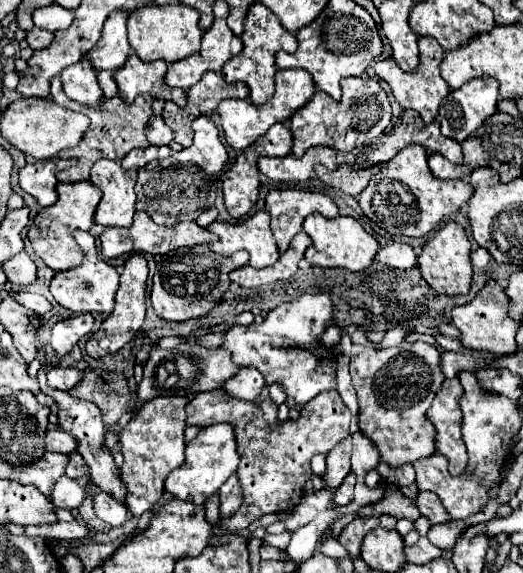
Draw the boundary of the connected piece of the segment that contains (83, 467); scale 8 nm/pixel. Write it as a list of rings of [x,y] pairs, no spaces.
[[[72,451],[68,457],[70,457],[70,461],[66,465],[66,475],[70,479],[78,479],[82,475],[88,475],[88,465],[86,465],[86,461],[76,451]]]

